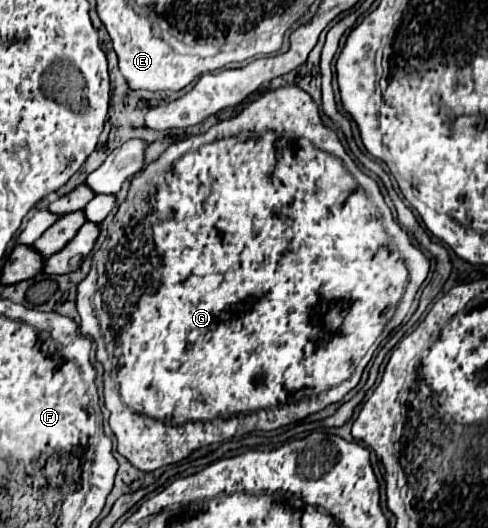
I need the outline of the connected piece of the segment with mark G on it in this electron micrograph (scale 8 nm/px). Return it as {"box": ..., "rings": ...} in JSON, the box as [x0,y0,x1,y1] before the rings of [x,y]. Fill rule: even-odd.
{"box":[76,85,430,471],"rings":[[[290,85],[290,87],[280,87],[280,89],[260,95],[240,115],[236,115],[228,121],[216,123],[204,135],[194,135],[184,141],[172,143],[154,161],[154,169],[142,169],[140,173],[136,173],[132,177],[128,195],[118,205],[116,223],[112,219],[112,223],[108,227],[108,237],[106,237],[104,249],[102,249],[102,259],[98,263],[98,273],[94,269],[90,269],[86,279],[80,281],[76,287],[76,309],[82,319],[82,325],[80,325],[82,333],[94,341],[102,341],[102,337],[104,337],[110,359],[113,359],[111,377],[114,378],[116,375],[118,389],[112,379],[106,379],[103,375],[104,405],[110,411],[110,429],[114,431],[114,435],[118,439],[118,453],[122,457],[126,457],[136,469],[156,471],[164,465],[172,465],[172,463],[178,463],[178,461],[190,457],[194,451],[202,449],[206,445],[224,443],[236,435],[246,435],[252,431],[272,431],[272,429],[284,427],[292,421],[306,419],[308,415],[318,413],[332,403],[338,403],[348,391],[352,391],[358,385],[365,367],[380,343],[393,329],[403,324],[404,317],[410,313],[410,307],[414,303],[414,297],[416,297],[420,285],[424,283],[424,279],[430,271],[430,261],[418,247],[414,247],[410,243],[409,233],[398,221],[398,213],[396,213],[397,219],[395,219],[390,205],[384,203],[385,197],[384,195],[382,197],[379,184],[375,180],[380,177],[374,171],[370,171],[368,167],[364,167],[360,163],[360,159],[356,159],[353,153],[346,152],[347,150],[342,147],[336,131],[332,131],[330,127],[326,127],[322,123],[320,109],[312,101],[312,97],[306,91]],[[146,221],[148,221],[148,227],[152,233],[152,243],[156,249],[146,249]]]}

